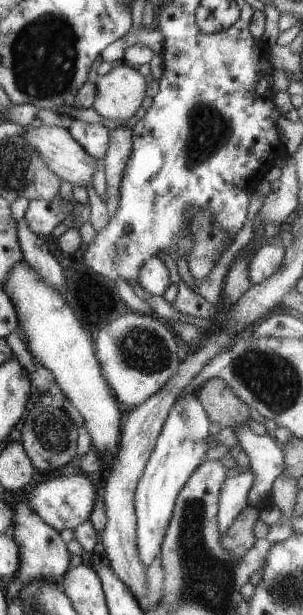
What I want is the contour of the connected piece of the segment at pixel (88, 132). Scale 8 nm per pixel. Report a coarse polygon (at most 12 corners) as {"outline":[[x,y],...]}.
{"outline":[[74,119],[70,136],[92,158],[104,158],[110,129]]}

